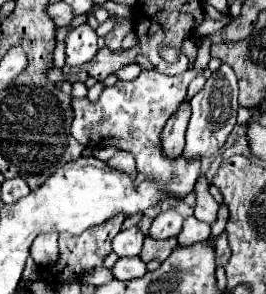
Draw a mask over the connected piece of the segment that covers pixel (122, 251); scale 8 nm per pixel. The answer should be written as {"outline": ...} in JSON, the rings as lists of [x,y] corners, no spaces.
{"outline":[[[130,227],[114,237],[112,247],[118,257],[136,257],[142,251],[142,243],[144,243],[144,233],[138,227]]]}

